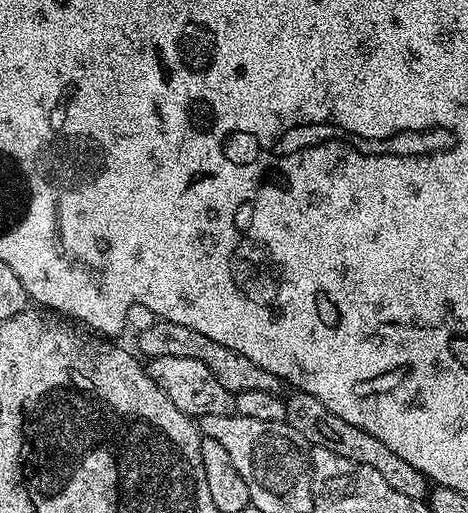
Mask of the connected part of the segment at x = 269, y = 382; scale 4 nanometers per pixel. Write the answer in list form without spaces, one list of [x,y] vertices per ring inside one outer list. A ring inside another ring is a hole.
[[[157,319],[153,323],[153,327],[148,327],[145,331],[137,334],[137,341],[139,341],[140,349],[138,352],[147,359],[161,355],[174,355],[181,359],[197,359],[197,363],[205,363],[205,367],[209,367],[209,371],[213,371],[217,383],[221,383],[221,387],[225,387],[225,391],[230,393],[236,394],[241,391],[280,392],[281,382],[278,375],[265,371],[265,367],[253,363],[253,359],[245,359],[245,355],[237,355],[237,351],[217,343],[214,339],[208,339],[206,335],[201,335],[201,331],[193,331],[193,327],[184,327],[181,323]]]

